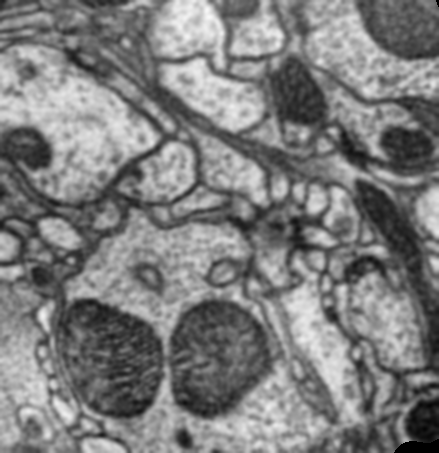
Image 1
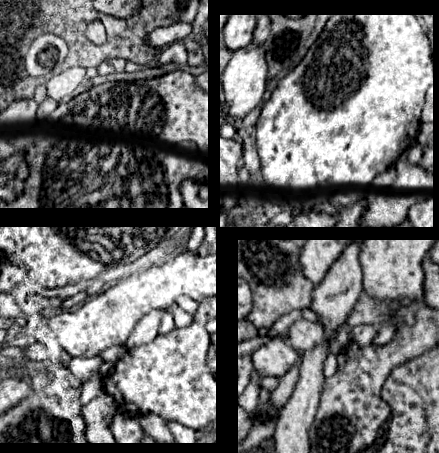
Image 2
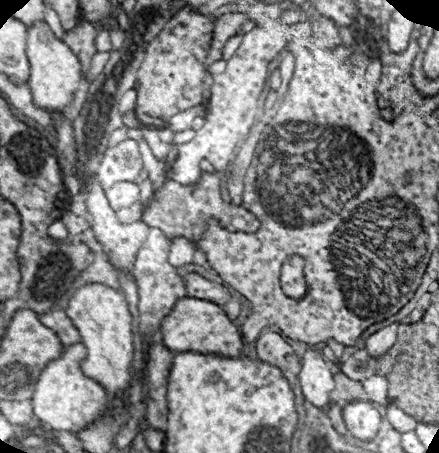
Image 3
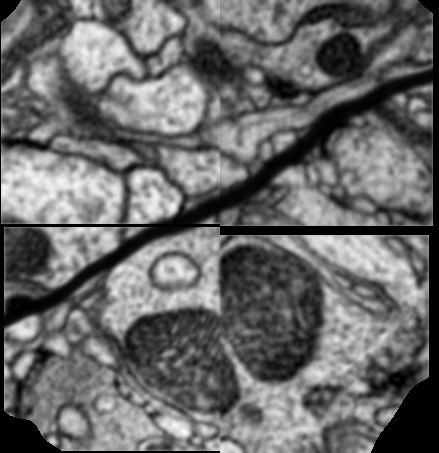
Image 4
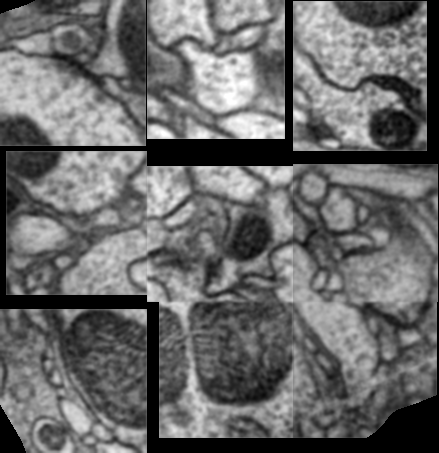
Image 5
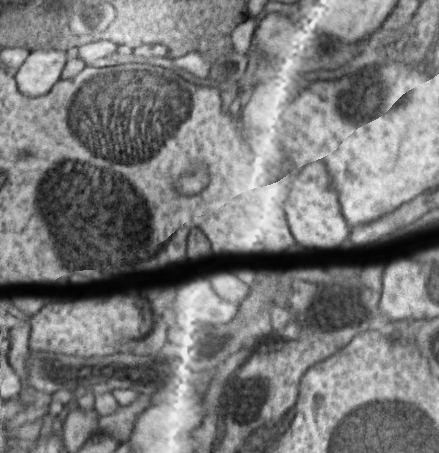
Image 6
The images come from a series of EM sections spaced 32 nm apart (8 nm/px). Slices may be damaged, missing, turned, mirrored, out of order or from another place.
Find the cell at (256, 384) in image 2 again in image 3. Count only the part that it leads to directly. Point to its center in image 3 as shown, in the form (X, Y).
(127, 102)

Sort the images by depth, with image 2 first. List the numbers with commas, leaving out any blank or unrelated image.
2, 5, 4, 3, 6, 1

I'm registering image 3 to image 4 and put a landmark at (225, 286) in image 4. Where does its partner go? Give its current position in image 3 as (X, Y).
(293, 212)

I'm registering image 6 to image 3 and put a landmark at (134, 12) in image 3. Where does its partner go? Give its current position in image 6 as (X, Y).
(63, 388)

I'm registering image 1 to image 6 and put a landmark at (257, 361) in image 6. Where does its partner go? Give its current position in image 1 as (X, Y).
(370, 151)

